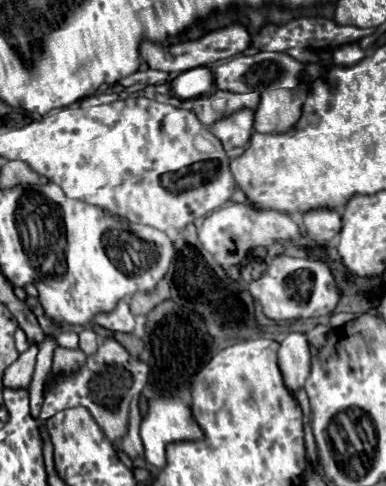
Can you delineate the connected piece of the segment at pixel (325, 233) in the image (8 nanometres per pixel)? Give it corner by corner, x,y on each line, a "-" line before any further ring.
312,209
304,213
306,235
316,243
326,243
336,239
342,227
342,217
336,209

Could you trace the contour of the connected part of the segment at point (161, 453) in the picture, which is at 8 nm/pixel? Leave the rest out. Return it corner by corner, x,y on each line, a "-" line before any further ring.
160,397
160,399
152,399
150,401
148,415
144,417
142,427
140,427
140,435
142,435
142,443
144,443
146,461
150,465
158,467
158,469
166,467
166,445
168,443
204,439
204,431
196,423
196,419
192,415
192,409
188,405
184,405
180,399
174,399
174,397

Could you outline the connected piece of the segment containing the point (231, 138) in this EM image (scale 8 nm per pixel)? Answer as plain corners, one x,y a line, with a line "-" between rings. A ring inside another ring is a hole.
240,109
230,117
214,123
212,131
222,141
226,151
234,147
246,147
250,143
250,137
254,135
254,111

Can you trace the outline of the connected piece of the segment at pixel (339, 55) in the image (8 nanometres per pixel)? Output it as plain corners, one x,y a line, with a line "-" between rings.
352,43
352,45
338,47
338,49
332,53
332,63
334,63
334,65
340,65
340,67
352,67
352,65
358,63
362,57
364,57
364,51
362,51
356,43

